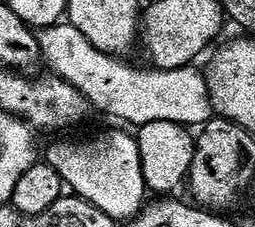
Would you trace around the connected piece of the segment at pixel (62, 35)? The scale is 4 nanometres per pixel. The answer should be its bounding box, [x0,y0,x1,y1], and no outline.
[37,24,215,128]

